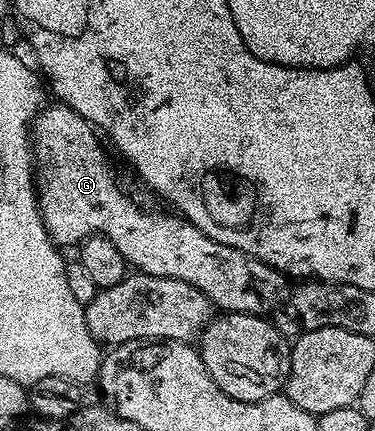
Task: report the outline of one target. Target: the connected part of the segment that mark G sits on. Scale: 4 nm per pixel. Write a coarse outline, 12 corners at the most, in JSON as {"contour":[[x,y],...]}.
{"contour":[[32,121],[37,205],[58,248],[102,235],[134,272],[264,316],[290,280],[121,188],[93,124]]}

